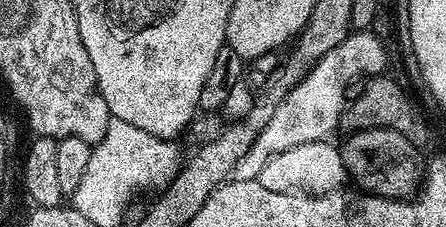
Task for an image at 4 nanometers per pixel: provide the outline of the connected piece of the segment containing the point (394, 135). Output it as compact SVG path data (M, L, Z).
M389 128L356 130L344 144L340 144L342 162L348 178L355 181L364 194L395 200L408 200L417 193L425 177L425 165L415 146L400 132Z

